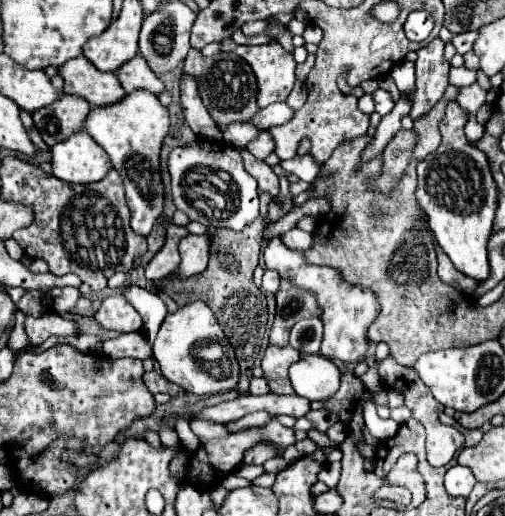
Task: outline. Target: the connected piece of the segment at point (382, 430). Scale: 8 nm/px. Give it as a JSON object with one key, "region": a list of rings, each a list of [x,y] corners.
{"region":[[[370,395],[368,401],[366,401],[366,405],[364,405],[364,421],[366,421],[366,427],[372,433],[372,437],[378,439],[378,441],[384,441],[384,439],[394,437],[396,431],[398,431],[398,427],[400,427],[392,419],[380,419],[378,417],[376,403],[374,403],[374,395]]]}

